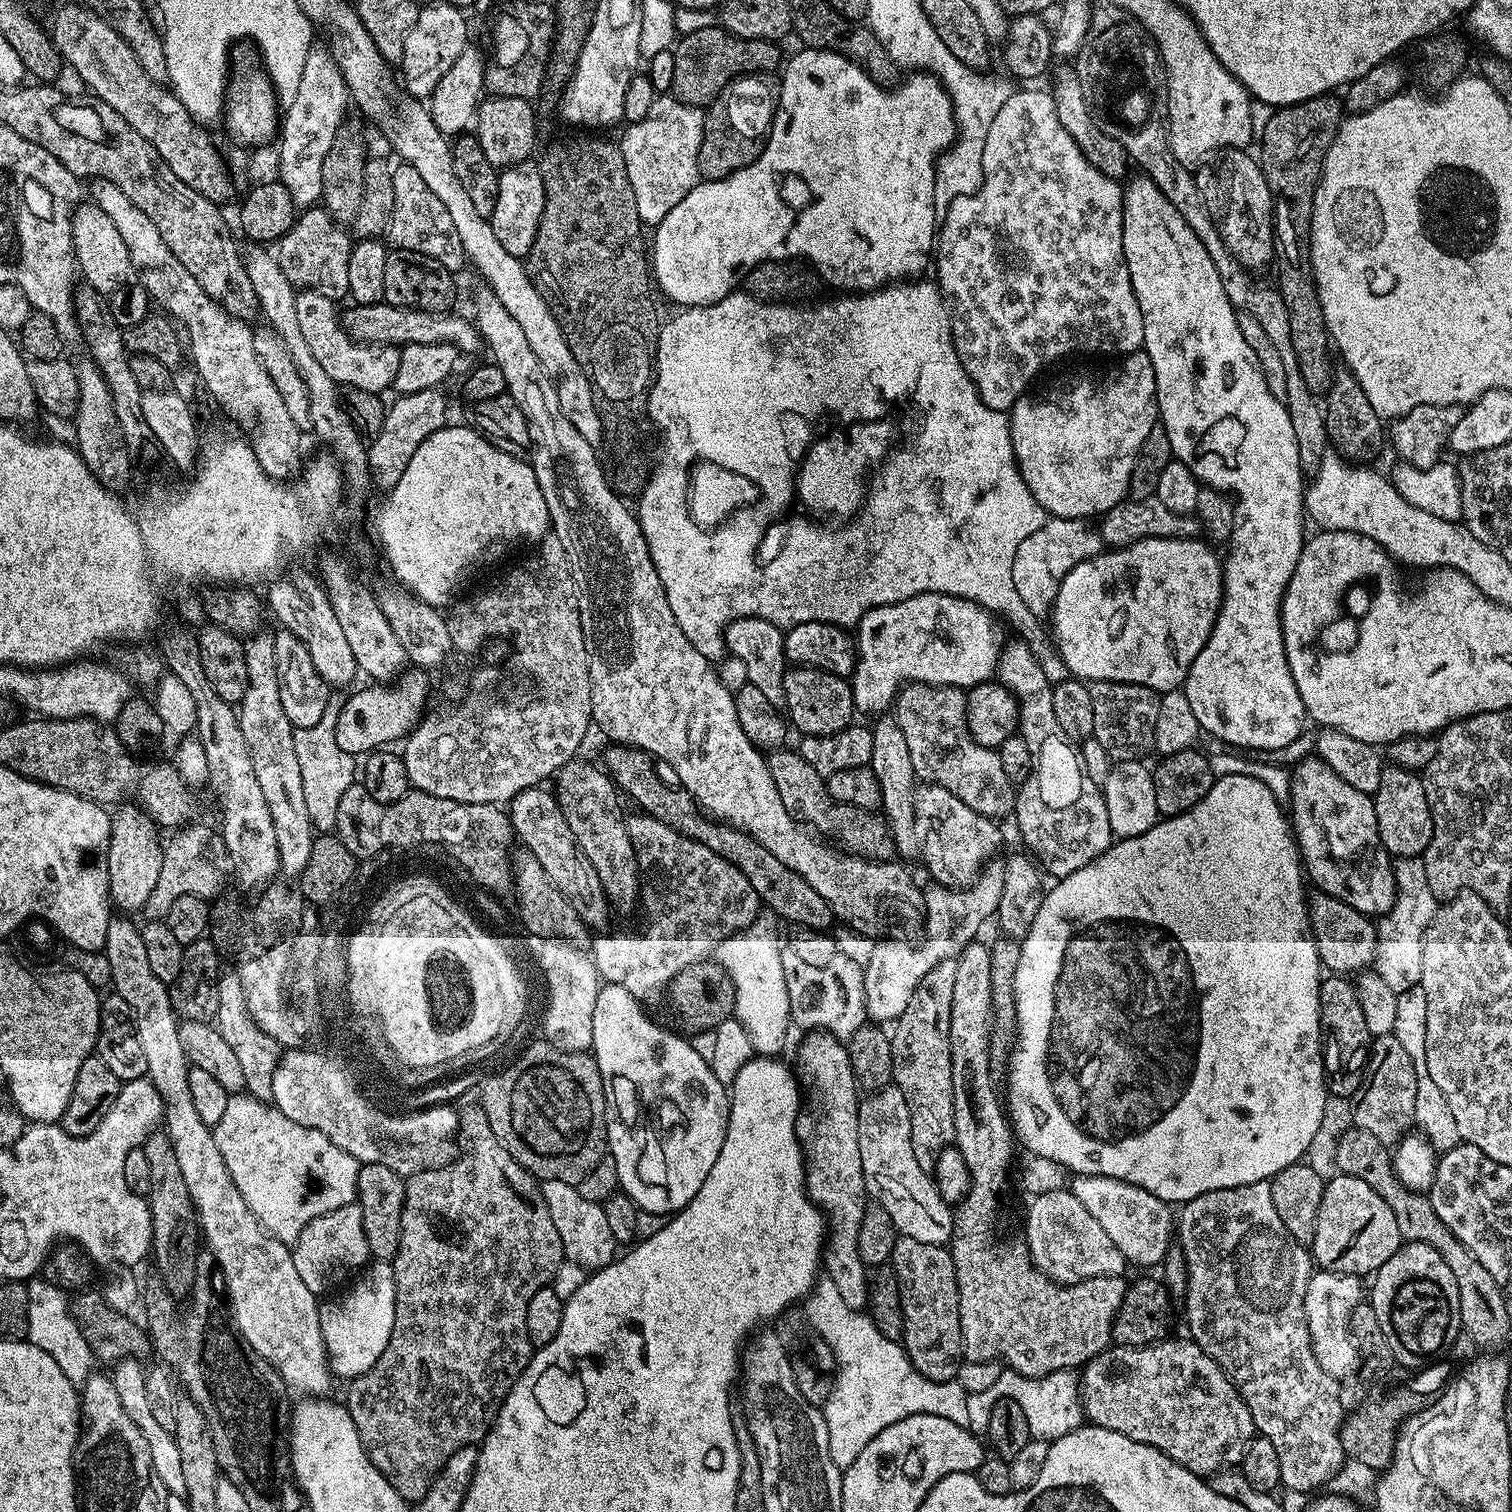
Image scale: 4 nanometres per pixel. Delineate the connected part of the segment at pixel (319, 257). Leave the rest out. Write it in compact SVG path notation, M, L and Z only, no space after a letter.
M305 208L297 215L292 229L278 241L282 274L286 274L286 278L297 290L317 292L331 300L343 301L349 295L349 261L353 245L353 237L337 224L325 208Z

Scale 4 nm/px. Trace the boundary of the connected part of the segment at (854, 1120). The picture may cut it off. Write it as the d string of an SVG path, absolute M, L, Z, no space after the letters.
M821 1030L809 1031L803 1038L805 1038L805 1040L801 1042L800 1049L796 1052L796 1064L794 1063L794 1068L798 1073L798 1079L801 1085L807 1089L807 1103L808 1100L812 1103L812 1116L805 1115L796 1125L796 1134L800 1137L800 1147L804 1150L804 1184L808 1187L808 1196L814 1201L816 1207L823 1212L826 1221L826 1247L822 1257L822 1268L826 1273L826 1278L830 1282L834 1282L834 1286L838 1289L838 1294L845 1300L846 1306L849 1306L850 1309L861 1311L865 1309L868 1304L870 1272L862 1262L862 1254L858 1254L858 1230L862 1226L862 1214L866 1207L866 1182L862 1174L862 1150L858 1150L858 1110L860 1109L860 1105L858 1103L858 1095L856 1096L856 1092L858 1093L856 1075L850 1066L850 1058L848 1057L845 1041L840 1040L836 1036L832 1036L829 1032Z

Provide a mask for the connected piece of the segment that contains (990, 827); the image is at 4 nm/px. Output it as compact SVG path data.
M921 783L917 787L914 818L919 855L924 855L924 864L939 887L971 888L1000 848L1000 828L996 825L999 823L993 817L978 814L978 810L970 810L962 798L954 798L950 790L937 784Z

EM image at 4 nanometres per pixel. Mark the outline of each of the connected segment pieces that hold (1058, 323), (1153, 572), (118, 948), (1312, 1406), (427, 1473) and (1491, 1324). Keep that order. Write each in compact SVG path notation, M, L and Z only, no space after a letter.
M1051 91L1017 94L1016 105L1012 108L1012 124L997 122L994 126L990 126L990 131L986 133L986 146L982 149L982 170L984 181L980 189L972 196L954 198L946 218L939 225L938 239L934 244L934 268L936 264L934 280L940 285L940 291L954 305L952 334L966 374L970 374L982 402L990 406L990 410L1008 412L1014 401L1029 391L1028 383L1047 364L1052 364L1063 356L1093 352L1096 356L1123 358L1129 352L1141 351L1144 346L1144 323L1142 310L1138 306L1138 298L1134 298L1134 290L1130 286L1128 263L1124 260L1123 187L1113 177L1098 171L1086 158L1086 154L1082 154L1078 143L1074 142L1074 138L1066 132L1065 127L1058 120L1055 98L1052 97Z
M1146 538L1145 540L1139 540L1134 542L1130 546L1125 548L1118 548L1115 550L1105 550L1100 552L1097 556L1090 556L1086 560L1080 560L1076 565L1071 568L1066 574L1066 578L1060 580L1060 585L1058 586L1058 594L1055 600L1052 602L1052 607L1050 609L1050 617L1052 616L1052 636L1056 639L1056 648L1060 651L1060 656L1064 659L1064 664L1069 668L1071 675L1077 680L1083 682L1091 682L1094 680L1109 680L1110 682L1130 682L1131 684L1137 684L1138 686L1146 686L1150 690L1154 690L1157 694L1163 694L1166 692L1177 691L1183 685L1184 679L1188 677L1188 671L1190 666L1194 662L1194 658L1198 658L1198 654L1202 650L1202 646L1208 641L1208 636L1212 632L1212 627L1216 621L1216 615L1220 609L1220 599L1224 597L1224 574L1222 571L1222 560L1218 555L1215 556L1206 545L1203 544L1203 539L1193 538L1190 540L1183 540L1182 538Z
M114 918L108 923L108 929L106 930L106 942L102 951L106 958L110 960L110 974L112 975L111 987L114 989L115 995L120 996L126 1002L126 1006L130 1006L130 1014L132 1015L132 1021L136 1027L136 1033L138 1034L138 1042L142 1042L142 1051L146 1058L146 1066L148 1067L147 1079L152 1081L152 1085L156 1087L161 1097L164 1099L164 1118L162 1121L163 1127L168 1133L168 1140L172 1143L172 1149L174 1150L174 1158L178 1158L178 1170L182 1170L182 1182L186 1182L186 1190L190 1190L190 1198L192 1204L196 1208L196 1218L200 1221L200 1230L202 1233L203 1243L206 1248L212 1251L212 1256L216 1259L216 1264L220 1267L220 1272L224 1275L224 1284L228 1287L228 1298L232 1306L232 1318L235 1323L237 1331L240 1336L246 1338L247 1342L260 1357L270 1362L276 1370L278 1370L284 1383L289 1386L295 1393L296 1391L302 1392L301 1395L309 1396L312 1398L322 1398L328 1394L328 1390L334 1383L334 1377L331 1373L331 1368L328 1364L328 1355L325 1350L325 1340L322 1338L321 1320L320 1320L320 1307L318 1303L317 1293L314 1293L303 1284L302 1278L298 1275L298 1269L294 1266L294 1258L292 1257L292 1250L289 1245L282 1243L281 1240L276 1240L272 1237L266 1229L258 1222L258 1218L254 1218L254 1214L250 1210L250 1206L246 1206L246 1202L242 1198L242 1194L238 1194L238 1186L234 1186L234 1182L230 1178L230 1174L226 1170L224 1165L224 1159L222 1154L218 1150L218 1144L212 1136L212 1129L206 1126L206 1122L202 1122L202 1118L198 1118L198 1114L194 1110L194 1102L190 1102L190 1082L188 1081L189 1063L186 1058L186 1054L182 1050L182 1044L178 1042L178 1017L176 1011L172 1009L172 1003L170 1002L170 994L168 993L169 985L162 982L162 978L157 978L154 975L154 970L150 970L150 962L146 955L146 946L142 943L142 934L138 924L135 924L135 919L132 918Z
M1267 1180L1250 1182L1246 1186L1210 1190L1206 1194L1198 1194L1198 1198L1183 1201L1181 1208L1184 1209L1178 1212L1178 1247L1184 1254L1186 1274L1188 1275L1188 1285L1182 1297L1184 1320L1188 1323L1189 1333L1187 1332L1187 1335L1192 1343L1197 1344L1230 1377L1250 1410L1257 1433L1265 1436L1274 1446L1274 1450L1278 1450L1281 1485L1290 1491L1311 1494L1315 1488L1322 1487L1327 1480L1329 1483L1335 1477L1336 1472L1344 1466L1346 1457L1342 1450L1340 1425L1344 1423L1346 1413L1340 1401L1340 1381L1334 1379L1330 1374L1326 1374L1326 1370L1322 1370L1322 1366L1318 1366L1318 1358L1314 1358L1312 1339L1306 1322L1306 1286L1314 1271L1314 1261L1309 1249L1305 1245L1299 1244L1288 1233L1286 1226L1282 1226L1282 1218L1278 1218L1278 1210L1274 1210L1272 1185Z
M477 1112L463 1113L460 1116L459 1131L464 1136L464 1153L457 1155L445 1168L431 1168L425 1172L416 1172L407 1177L404 1185L404 1209L402 1210L402 1238L398 1242L398 1254L391 1260L396 1283L396 1305L394 1306L394 1330L390 1330L390 1342L386 1342L386 1350L366 1370L366 1374L351 1377L348 1388L346 1407L350 1418L354 1418L354 1426L358 1426L358 1438L374 1466L384 1475L386 1482L402 1494L409 1502L421 1500L430 1490L432 1479L440 1473L440 1467L458 1450L471 1444L479 1445L492 1429L492 1423L500 1413L506 1394L518 1382L518 1378L526 1370L532 1360L534 1351L530 1338L526 1334L526 1306L538 1290L549 1287L566 1257L562 1238L558 1238L558 1230L554 1227L554 1218L550 1218L550 1210L540 1197L538 1181L531 1172L526 1171L517 1160L504 1149L498 1138L492 1133L491 1126Z
M1355 1126L1348 1129L1336 1140L1336 1164L1345 1176L1357 1176L1367 1182L1373 1190L1378 1190L1386 1201L1386 1206L1394 1210L1394 1219L1398 1222L1401 1237L1414 1242L1426 1242L1426 1246L1434 1246L1442 1258L1446 1258L1446 1266L1454 1273L1454 1282L1458 1282L1458 1310L1460 1311L1460 1327L1474 1338L1477 1349L1496 1350L1508 1336L1508 1304L1509 1301L1499 1289L1498 1282L1490 1276L1490 1270L1454 1238L1454 1234L1434 1214L1434 1206L1427 1195L1408 1188L1396 1176L1396 1167L1392 1165L1393 1153L1389 1145L1384 1144L1374 1134Z

